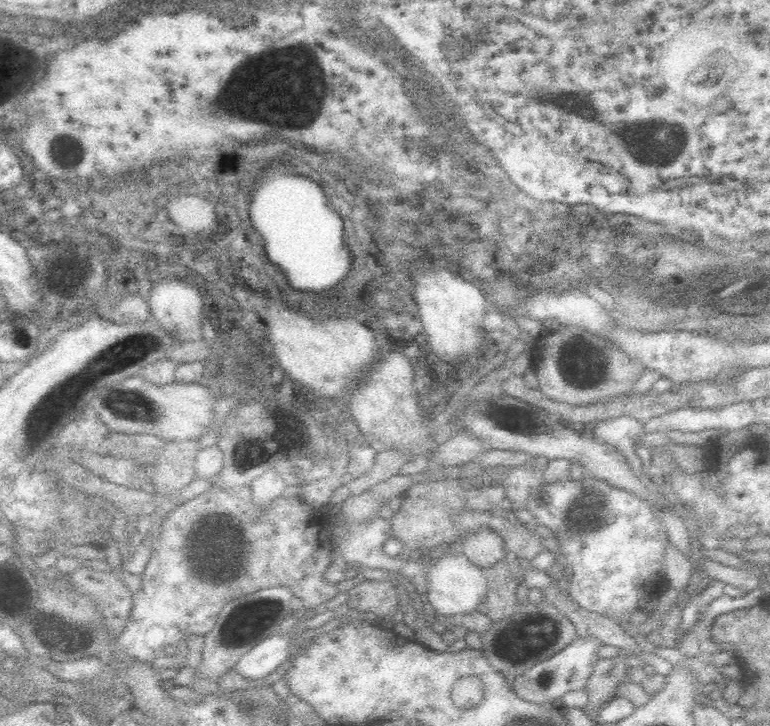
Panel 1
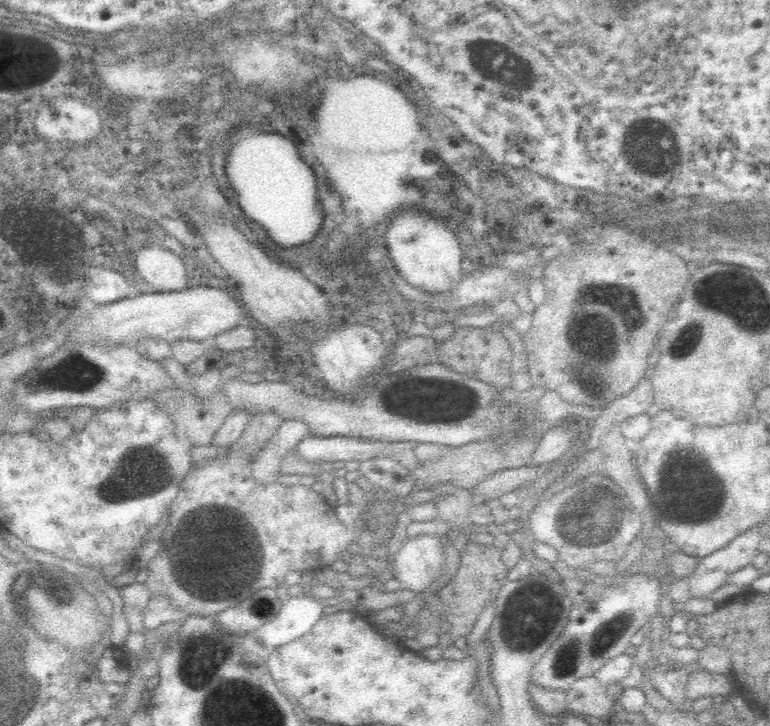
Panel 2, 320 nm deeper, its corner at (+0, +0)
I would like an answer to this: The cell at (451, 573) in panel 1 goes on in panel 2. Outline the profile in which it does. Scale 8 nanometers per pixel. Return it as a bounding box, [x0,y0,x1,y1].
[394,534,444,590]

